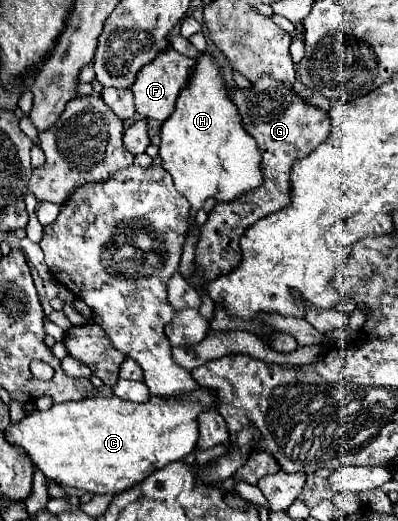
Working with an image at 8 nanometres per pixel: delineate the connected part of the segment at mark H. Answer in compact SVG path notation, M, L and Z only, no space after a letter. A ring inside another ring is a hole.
M209 54L197 58L187 90L177 100L171 118L161 126L159 144L161 166L173 176L175 188L189 200L191 210L199 210L207 198L233 202L261 186L261 154L255 140L239 126L239 114L229 100L227 86L215 60Z

